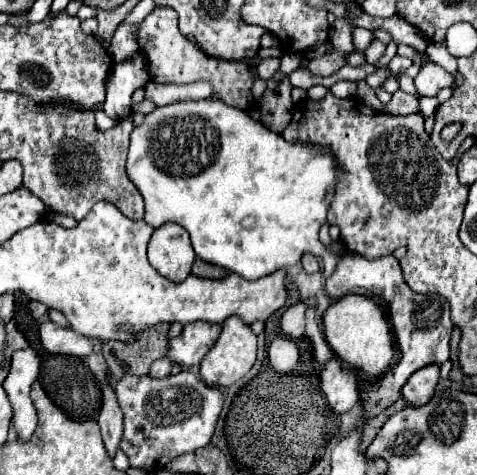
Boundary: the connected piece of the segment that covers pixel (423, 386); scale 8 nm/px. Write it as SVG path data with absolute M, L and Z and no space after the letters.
M424 365L420 371L412 373L406 385L402 387L402 395L410 405L424 405L432 395L434 387L440 379L440 367L438 365Z

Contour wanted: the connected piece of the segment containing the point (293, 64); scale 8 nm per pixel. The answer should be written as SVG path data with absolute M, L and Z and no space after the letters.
M284 53L284 57L282 57L282 65L280 65L280 71L284 71L286 75L290 75L298 65L300 65L300 57L298 57L298 55L294 55L294 53Z

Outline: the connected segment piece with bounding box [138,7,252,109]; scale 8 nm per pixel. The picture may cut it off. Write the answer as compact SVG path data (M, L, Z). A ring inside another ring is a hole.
M154 7L154 11L142 21L138 29L138 43L148 57L148 71L154 83L176 83L186 85L194 81L208 81L214 89L214 97L226 105L248 109L252 75L248 73L246 61L222 61L206 55L196 43L186 39L178 31L178 13L172 7Z

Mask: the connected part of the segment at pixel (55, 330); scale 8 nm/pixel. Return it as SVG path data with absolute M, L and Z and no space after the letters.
M44 321L38 333L40 333L40 343L48 353L84 357L90 355L94 349L94 343L88 337L78 335L70 327L58 327L52 321Z

